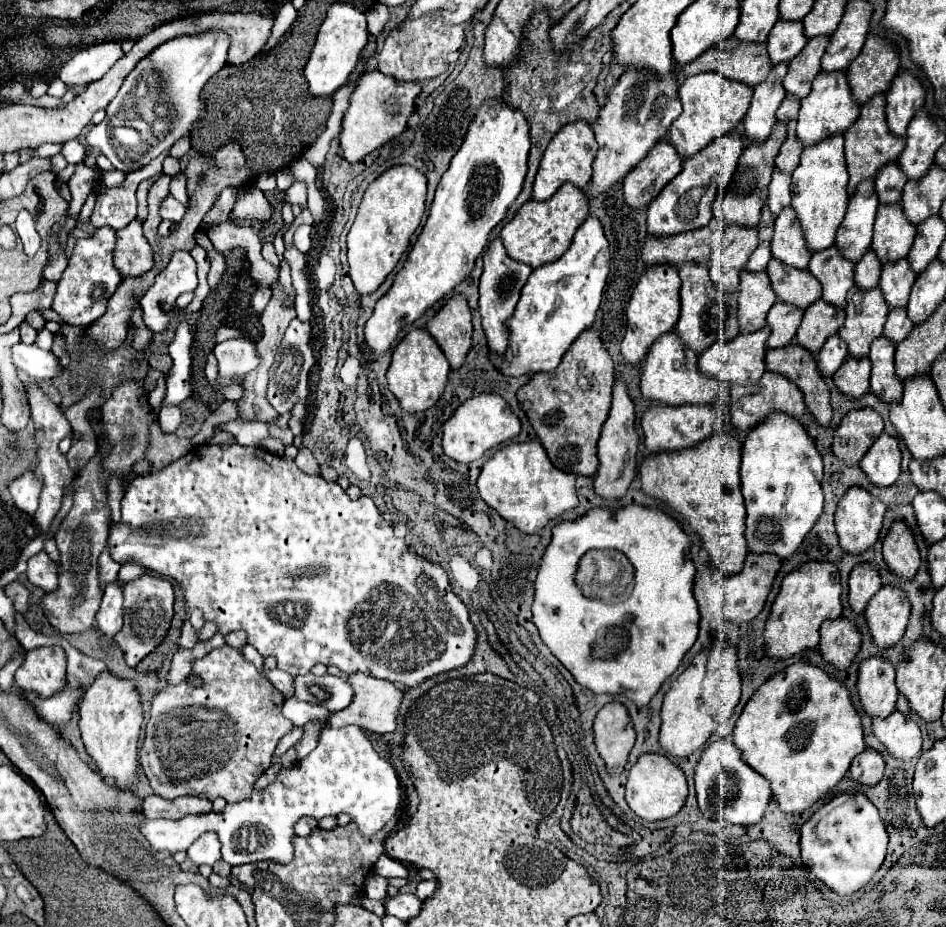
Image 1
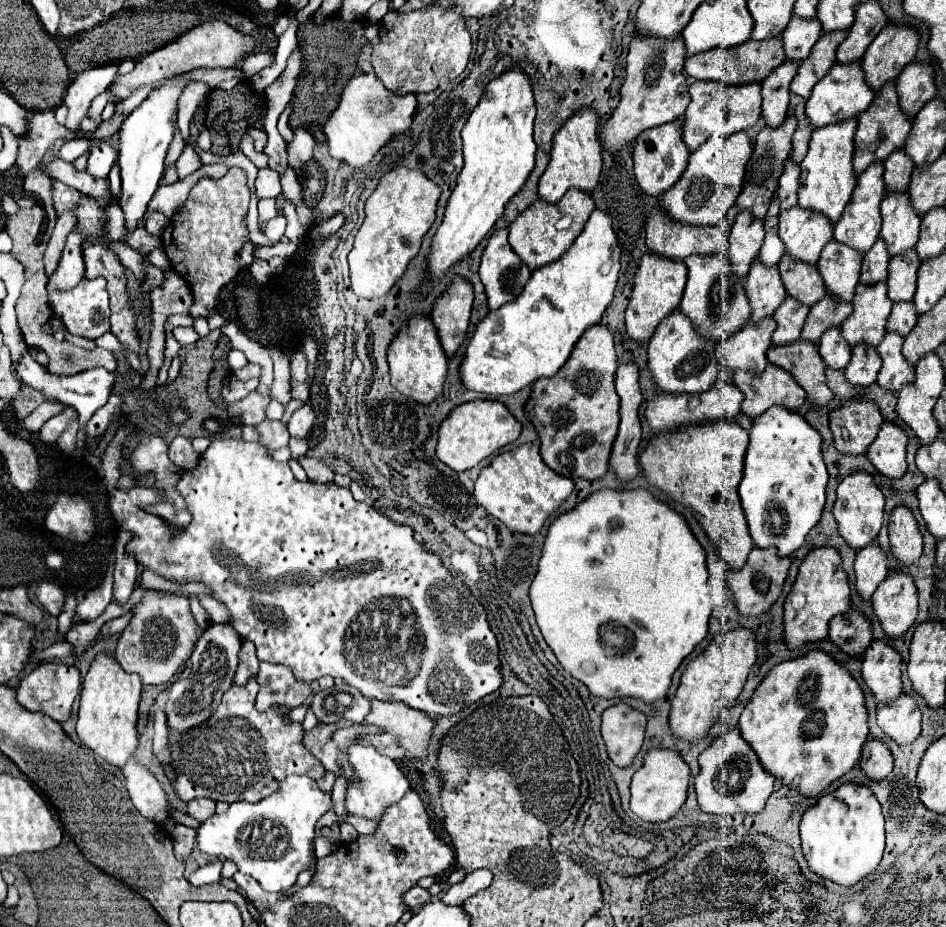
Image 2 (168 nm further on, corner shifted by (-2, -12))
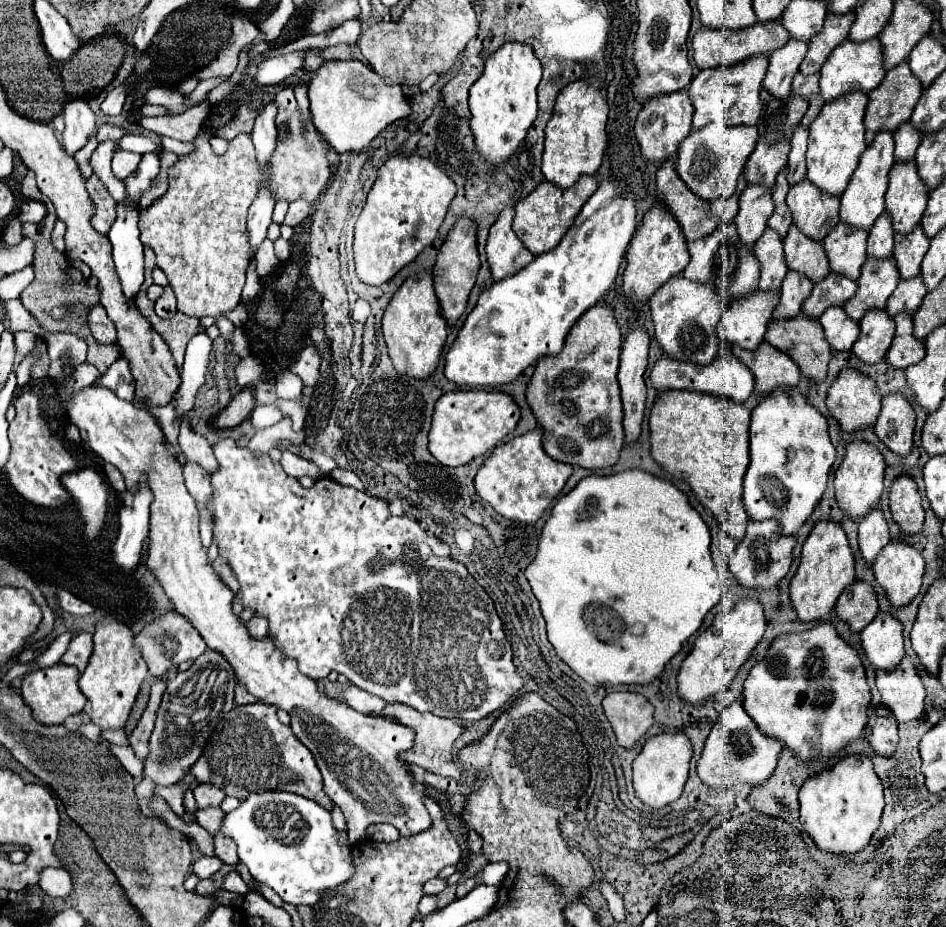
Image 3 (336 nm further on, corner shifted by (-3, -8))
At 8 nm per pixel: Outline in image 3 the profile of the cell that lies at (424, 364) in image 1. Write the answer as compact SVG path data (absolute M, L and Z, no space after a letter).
M430 272L408 276L392 296L382 316L382 332L388 344L388 354L398 374L412 378L426 378L438 366L442 346L446 342L448 322L442 316L438 296L434 292L434 278Z

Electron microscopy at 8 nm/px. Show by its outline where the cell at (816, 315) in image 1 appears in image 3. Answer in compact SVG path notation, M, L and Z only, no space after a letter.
M830 272L824 280L814 284L812 292L804 300L802 312L812 316L812 318L820 318L820 314L828 306L842 306L842 304L846 304L846 300L854 296L856 288L858 288L858 284L854 280L844 278L842 274Z

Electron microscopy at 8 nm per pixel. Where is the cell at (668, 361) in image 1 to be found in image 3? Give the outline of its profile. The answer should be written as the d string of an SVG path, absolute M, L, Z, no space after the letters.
M682 274L672 276L664 286L660 286L650 298L650 308L656 328L656 340L660 342L664 354L676 360L688 360L696 364L712 362L716 358L720 342L716 336L716 324L729 299L728 292L720 294L716 286L692 282Z

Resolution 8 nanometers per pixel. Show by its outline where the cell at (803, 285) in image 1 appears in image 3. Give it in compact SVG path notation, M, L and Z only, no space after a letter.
M790 226L784 238L784 258L790 270L808 276L812 282L824 280L830 272L824 244L808 238L796 226Z

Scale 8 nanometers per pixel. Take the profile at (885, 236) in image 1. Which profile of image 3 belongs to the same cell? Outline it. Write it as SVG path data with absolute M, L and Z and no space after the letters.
M896 162L890 170L890 186L886 192L886 210L892 216L894 232L912 232L926 210L928 190L918 176L916 162Z

